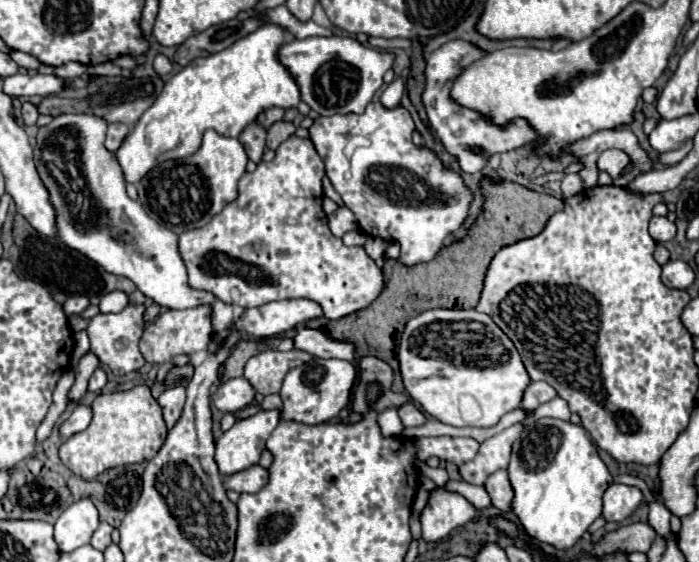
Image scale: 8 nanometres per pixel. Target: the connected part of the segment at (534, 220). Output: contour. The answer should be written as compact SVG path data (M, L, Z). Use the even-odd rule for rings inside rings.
M484 178L482 190L486 194L484 210L464 242L456 242L450 248L442 250L428 264L418 264L412 268L406 268L396 260L386 260L384 290L380 292L380 296L360 312L354 312L340 320L324 320L322 330L326 332L326 326L328 326L330 338L352 342L356 356L370 354L390 364L396 364L396 358L394 358L396 336L402 334L408 318L428 308L474 308L480 300L484 276L494 254L500 248L510 246L518 240L538 236L544 230L548 218L554 212L564 208L562 200L550 194L532 192L514 182L492 184L490 180Z

